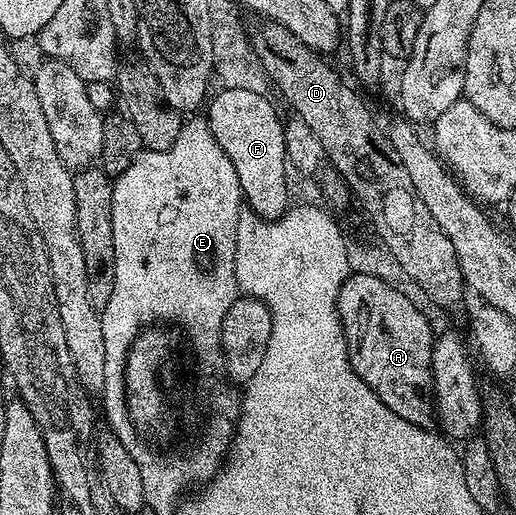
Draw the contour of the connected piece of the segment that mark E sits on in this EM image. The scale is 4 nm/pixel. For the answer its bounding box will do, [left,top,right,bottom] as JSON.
[101,117,245,405]

